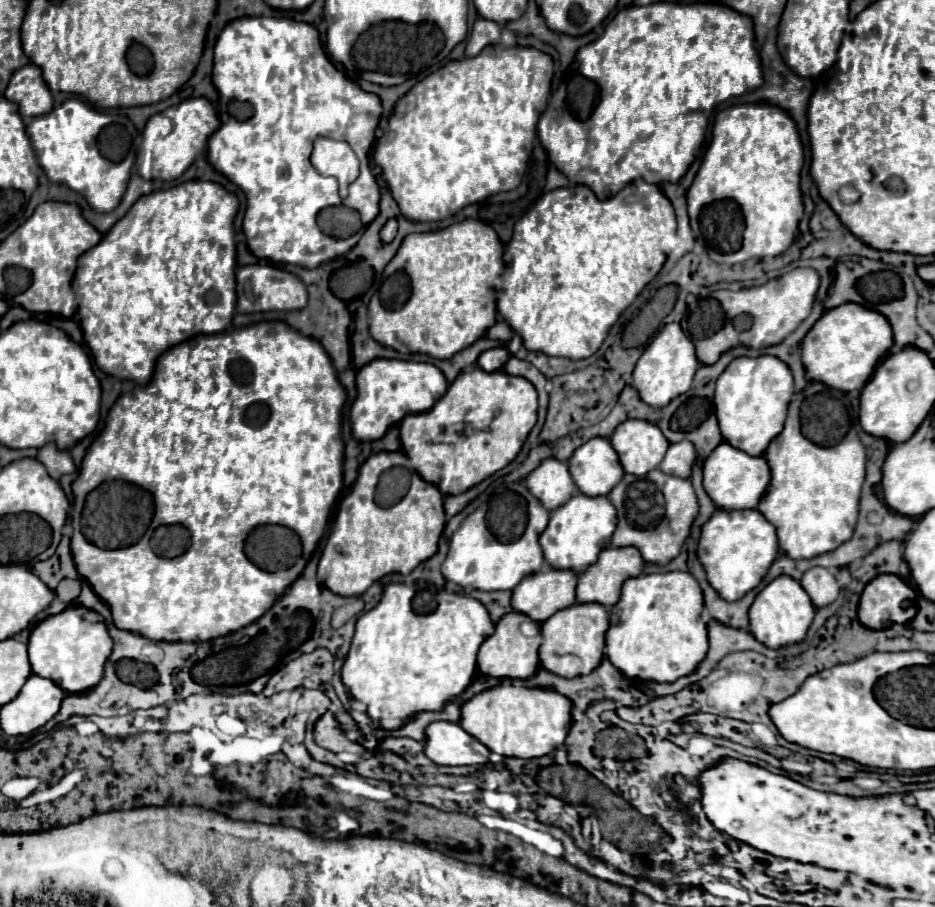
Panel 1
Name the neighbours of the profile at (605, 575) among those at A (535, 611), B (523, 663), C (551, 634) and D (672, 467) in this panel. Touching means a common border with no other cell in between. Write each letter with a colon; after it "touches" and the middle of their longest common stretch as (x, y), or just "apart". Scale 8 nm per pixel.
A: touches (576, 588)
B: apart
C: touches (594, 602)
D: apart

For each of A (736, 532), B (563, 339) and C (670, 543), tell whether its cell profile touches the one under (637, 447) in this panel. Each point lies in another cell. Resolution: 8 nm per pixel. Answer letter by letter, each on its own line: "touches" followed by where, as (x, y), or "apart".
A: apart
B: apart
C: touches (640, 477)

